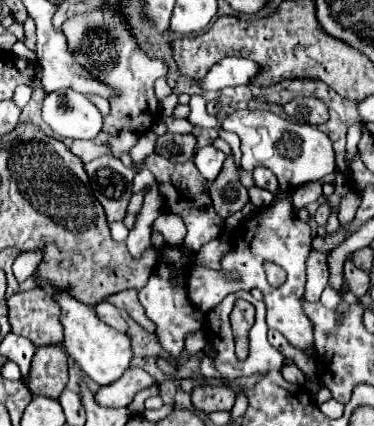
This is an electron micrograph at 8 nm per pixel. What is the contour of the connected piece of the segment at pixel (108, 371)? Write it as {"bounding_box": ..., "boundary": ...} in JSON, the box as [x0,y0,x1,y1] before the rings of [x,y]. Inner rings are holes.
{"bounding_box":[47,286,133,386],"boundary":[[[51,286],[47,290],[61,308],[61,324],[63,324],[63,334],[65,334],[63,344],[65,344],[67,354],[73,356],[75,362],[79,364],[79,368],[99,386],[107,386],[107,384],[115,382],[117,378],[121,378],[133,362],[131,338],[127,334],[107,326],[105,322],[101,322],[95,316],[95,310],[91,306],[75,300],[67,290],[61,290],[55,286]]]}

